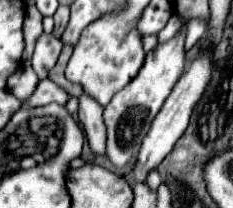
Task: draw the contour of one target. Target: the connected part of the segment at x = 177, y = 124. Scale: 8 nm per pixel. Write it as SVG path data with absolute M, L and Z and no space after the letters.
M201 52L189 66L187 70L183 72L183 76L179 78L179 82L175 84L173 92L169 94L169 98L165 100L163 108L159 110L159 114L155 116L151 128L149 128L149 134L143 138L141 142L141 148L139 148L139 154L137 154L137 162L135 162L135 168L133 172L127 176L127 182L129 184L137 184L137 182L145 182L147 180L147 174L151 170L155 170L161 160L169 154L169 150L173 150L175 142L181 138L181 134L185 132L187 124L189 124L189 116L193 112L193 106L199 102L201 94L205 92L209 80L211 80L211 52Z

